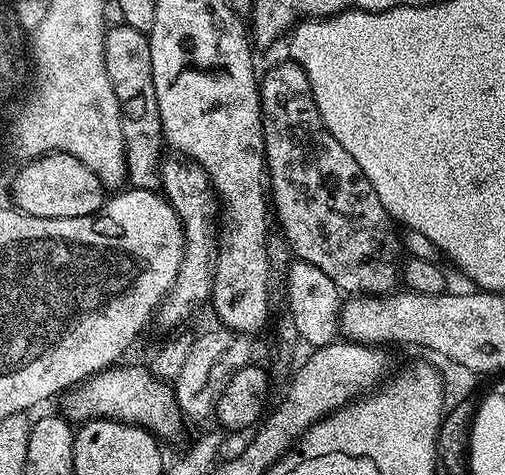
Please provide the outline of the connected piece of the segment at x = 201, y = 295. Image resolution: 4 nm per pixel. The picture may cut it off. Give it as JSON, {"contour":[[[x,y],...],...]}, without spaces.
{"contour":[[[165,160],[160,170],[160,184],[162,186],[163,196],[174,207],[178,219],[184,228],[184,251],[183,259],[180,264],[178,275],[172,284],[170,291],[164,297],[163,303],[159,306],[155,316],[155,322],[160,326],[170,329],[178,326],[184,319],[191,317],[192,313],[204,302],[211,298],[212,294],[212,258],[216,249],[215,240],[208,239],[212,233],[212,201],[214,205],[214,193],[210,188],[203,170],[195,163],[185,163],[183,160],[176,161]]]}

